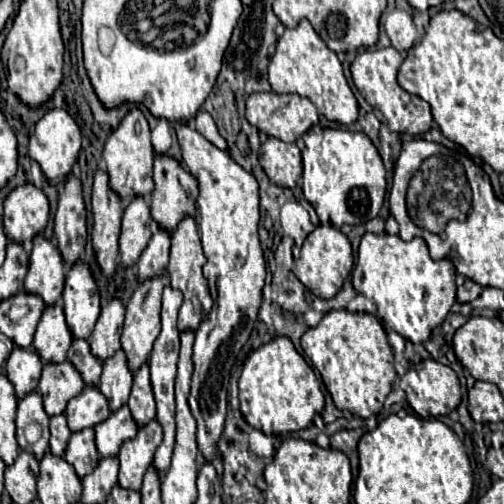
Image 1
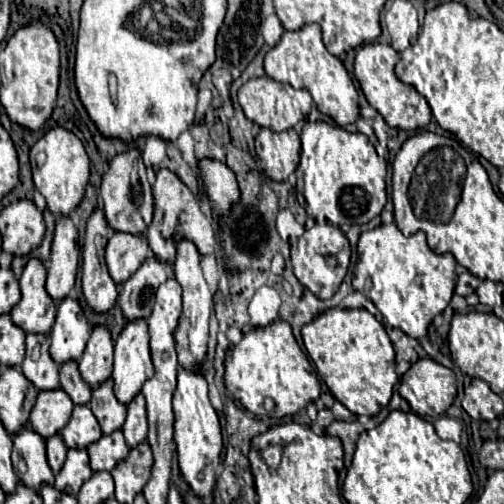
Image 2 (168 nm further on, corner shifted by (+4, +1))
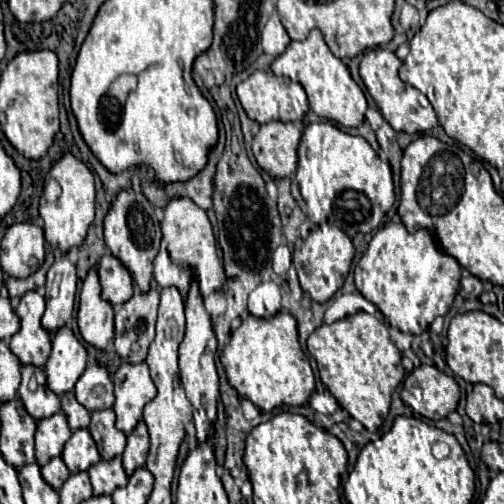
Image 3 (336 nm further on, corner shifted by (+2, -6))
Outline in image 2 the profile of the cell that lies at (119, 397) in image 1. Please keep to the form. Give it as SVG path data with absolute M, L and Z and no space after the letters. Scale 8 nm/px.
M107 381L105 385L93 391L89 409L97 417L103 435L111 435L115 429L123 427L125 405L121 405L113 395L113 381Z

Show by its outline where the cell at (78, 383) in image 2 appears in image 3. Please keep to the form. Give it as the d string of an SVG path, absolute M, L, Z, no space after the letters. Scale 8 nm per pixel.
M65 392L65 394L61 396L61 410L67 414L67 420L69 420L71 430L87 428L87 426L89 426L91 412L89 412L83 404L77 402L75 392Z

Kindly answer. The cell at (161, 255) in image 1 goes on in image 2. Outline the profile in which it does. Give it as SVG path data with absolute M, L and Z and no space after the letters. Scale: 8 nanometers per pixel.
M159 259L145 261L137 273L125 281L123 293L119 295L119 307L125 321L149 319L157 287L167 281L167 265Z

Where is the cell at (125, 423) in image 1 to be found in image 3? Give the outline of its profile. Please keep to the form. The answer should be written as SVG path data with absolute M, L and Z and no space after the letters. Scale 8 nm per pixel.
M121 456L111 460L101 460L89 468L93 494L111 494L115 488L127 484L127 474L121 462Z

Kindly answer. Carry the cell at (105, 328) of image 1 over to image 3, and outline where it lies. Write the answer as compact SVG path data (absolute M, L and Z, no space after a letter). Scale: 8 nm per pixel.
M93 362L75 384L75 396L89 412L113 406L113 382L105 366Z

